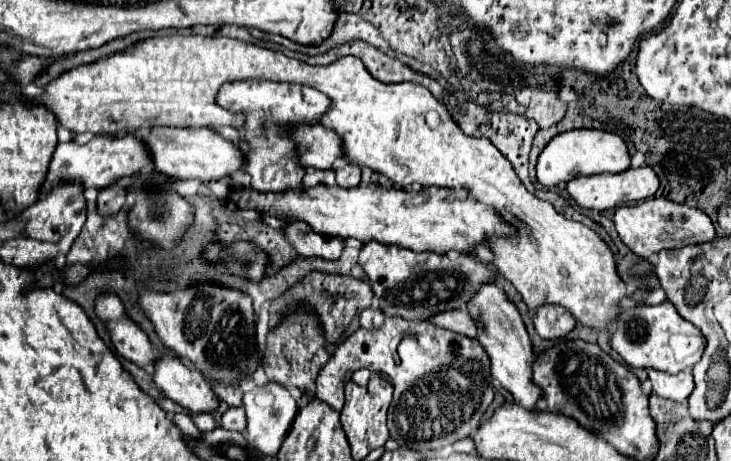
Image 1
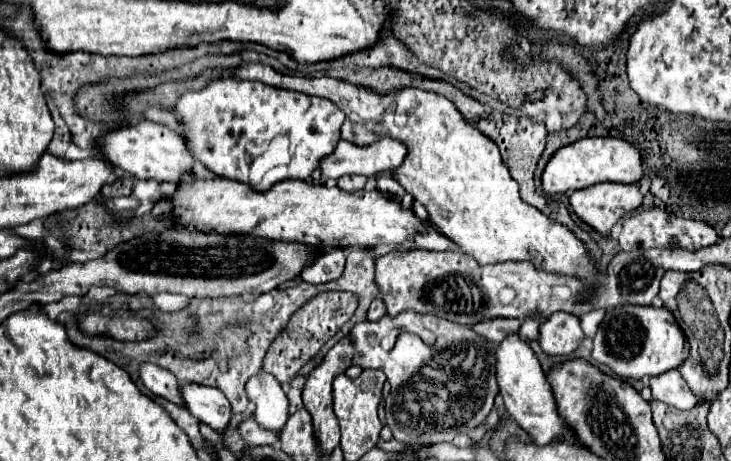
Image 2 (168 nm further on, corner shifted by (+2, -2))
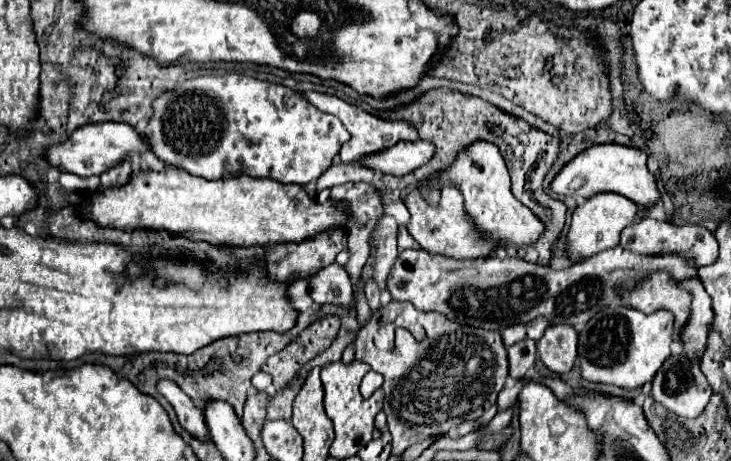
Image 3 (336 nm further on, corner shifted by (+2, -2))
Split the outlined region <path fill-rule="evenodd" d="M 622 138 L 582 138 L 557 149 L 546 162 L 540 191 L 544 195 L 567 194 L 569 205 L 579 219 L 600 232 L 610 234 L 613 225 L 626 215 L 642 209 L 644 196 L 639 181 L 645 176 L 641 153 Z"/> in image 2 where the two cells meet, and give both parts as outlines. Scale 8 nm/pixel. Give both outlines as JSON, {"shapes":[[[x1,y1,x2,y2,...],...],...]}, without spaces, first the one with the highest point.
{"shapes":[[[591,137,582,138,557,149,546,162,540,191,544,195,567,194,605,182,629,184,641,181,645,173,641,153,622,138]],[[605,182,594,184,594,186,569,193,569,205,571,205,571,208,580,217,579,219,582,222,587,223,596,232,600,232,601,235,608,235,612,226,622,221,626,215,635,212,635,210,642,209,642,200,645,195,640,190,640,182,629,184]]]}

